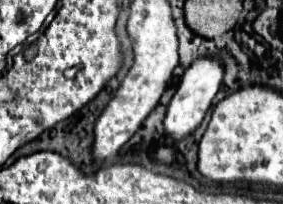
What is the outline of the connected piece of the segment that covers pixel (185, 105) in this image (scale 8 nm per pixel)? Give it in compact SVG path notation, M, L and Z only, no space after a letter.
M201 57L195 59L187 71L183 73L181 85L175 91L169 107L167 107L167 117L165 117L165 133L173 139L183 139L189 133L193 133L193 129L203 121L207 109L211 107L213 97L217 95L219 87L223 81L223 63L215 57Z

